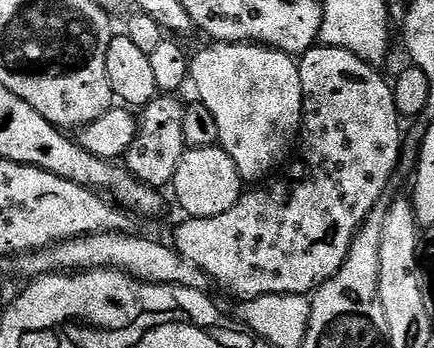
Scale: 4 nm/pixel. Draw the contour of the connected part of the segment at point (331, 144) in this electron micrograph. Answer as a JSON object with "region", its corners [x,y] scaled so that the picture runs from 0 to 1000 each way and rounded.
{"region":[[[737,126],[710,144],[691,170],[684,204],[694,233],[694,259],[705,276],[721,270],[859,270],[843,293],[832,293],[825,305],[721,305],[714,302],[700,319],[694,342],[694,379],[689,388],[689,431],[694,420],[694,491],[684,500],[684,523],[666,534],[650,557],[638,557],[629,569],[629,595],[611,603],[601,626],[583,626],[583,580],[574,563],[558,566],[541,598],[532,598],[495,626],[435,626],[408,661],[408,698],[403,716],[408,727],[429,741],[449,770],[465,776],[479,793],[484,813],[493,825],[502,822],[518,845],[530,845],[537,856],[555,856],[558,871],[588,865],[592,856],[624,853],[629,848],[700,848],[712,851],[728,836],[733,822],[758,810],[790,770],[809,701],[818,690],[823,664],[841,647],[850,618],[871,601],[869,578],[887,557],[887,543],[896,534],[896,520],[906,511],[906,497],[915,489],[915,463],[924,454],[924,362],[919,330],[906,287],[906,253],[878,213],[866,213],[862,193],[848,178],[834,175],[804,144],[772,141],[770,132],[742,132]]]}

